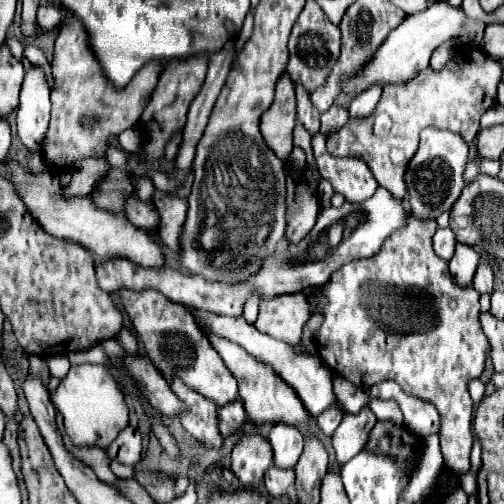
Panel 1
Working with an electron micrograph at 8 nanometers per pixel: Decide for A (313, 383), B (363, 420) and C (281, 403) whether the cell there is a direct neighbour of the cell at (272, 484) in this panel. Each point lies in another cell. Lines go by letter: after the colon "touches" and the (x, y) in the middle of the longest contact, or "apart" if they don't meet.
A: apart
B: apart
C: apart

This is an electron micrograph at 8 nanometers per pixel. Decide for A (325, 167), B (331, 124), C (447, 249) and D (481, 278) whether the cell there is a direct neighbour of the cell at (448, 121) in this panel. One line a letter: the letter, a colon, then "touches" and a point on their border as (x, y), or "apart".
A: touches (352, 157)
B: touches (339, 128)
C: apart
D: apart

